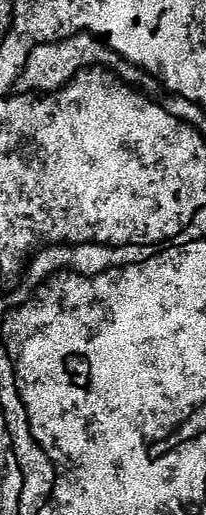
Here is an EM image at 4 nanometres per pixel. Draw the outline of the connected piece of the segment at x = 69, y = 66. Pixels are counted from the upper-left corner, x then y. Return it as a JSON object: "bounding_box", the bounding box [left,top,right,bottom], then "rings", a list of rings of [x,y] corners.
{"bounding_box":[18,29,168,100],"rings":[[[77,29],[76,32],[70,32],[68,36],[59,36],[56,39],[36,41],[36,44],[29,45],[27,55],[24,56],[24,63],[20,65],[18,72],[18,100],[20,98],[30,98],[34,92],[42,90],[42,88],[54,88],[58,84],[62,84],[76,68],[88,64],[88,62],[108,62],[112,66],[118,66],[118,72],[124,74],[130,80],[136,82],[150,82],[150,90],[154,90],[156,94],[166,96],[168,88],[164,88],[164,84],[160,86],[160,76],[154,76],[156,72],[150,70],[132,70],[132,66],[122,60],[122,58],[130,58],[124,52],[120,52],[120,48],[116,48],[115,44],[104,36],[102,32],[96,32],[92,29]]]}

